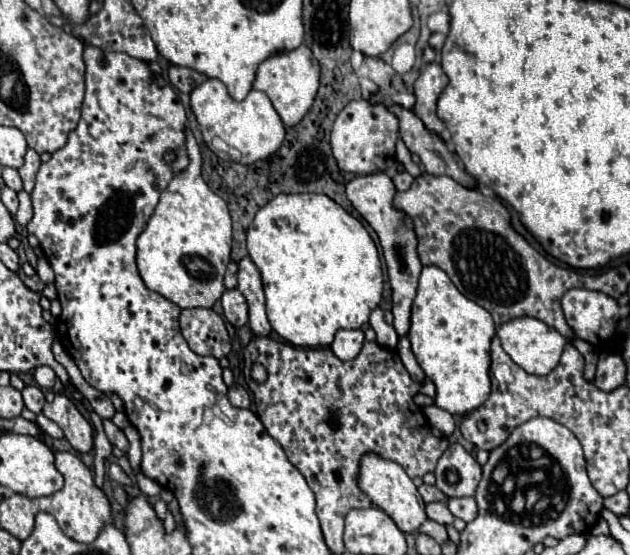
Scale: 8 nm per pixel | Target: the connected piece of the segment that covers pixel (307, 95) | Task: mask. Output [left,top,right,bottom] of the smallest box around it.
[254,45,320,127]

